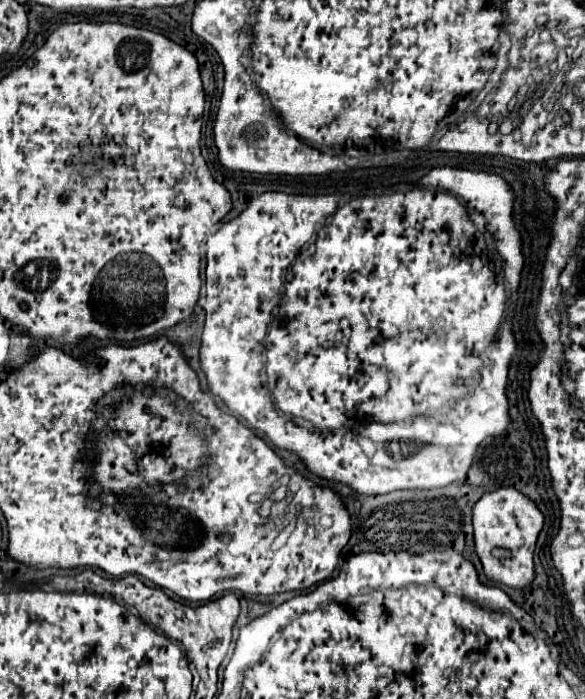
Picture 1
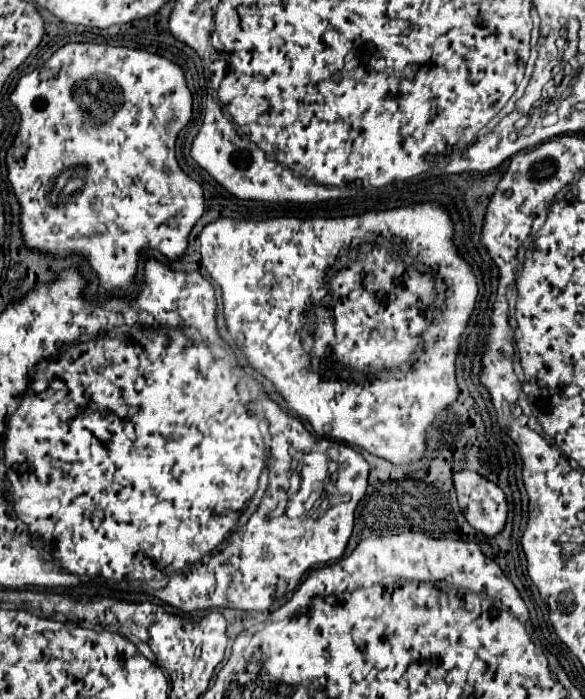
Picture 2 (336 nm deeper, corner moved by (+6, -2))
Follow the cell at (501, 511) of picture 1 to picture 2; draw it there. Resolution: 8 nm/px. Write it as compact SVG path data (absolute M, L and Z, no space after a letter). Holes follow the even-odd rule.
M468 469L454 473L452 481L466 521L484 535L494 537L500 533L508 513L502 489L496 483L480 477L480 473L472 473Z

